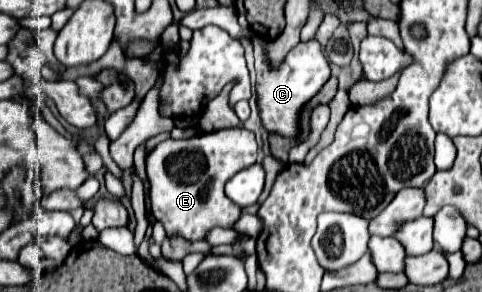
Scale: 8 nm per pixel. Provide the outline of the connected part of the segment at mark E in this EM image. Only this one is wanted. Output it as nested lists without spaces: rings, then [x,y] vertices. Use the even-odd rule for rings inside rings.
[[[242,127],[236,129],[222,129],[216,133],[200,133],[190,139],[166,139],[158,143],[148,155],[146,155],[146,171],[150,185],[150,197],[152,197],[152,215],[162,221],[166,233],[178,233],[188,241],[202,241],[204,235],[212,227],[232,227],[232,223],[240,217],[240,207],[234,205],[226,193],[224,185],[226,181],[238,173],[240,169],[246,169],[256,163],[256,139],[252,131],[246,131]]]

